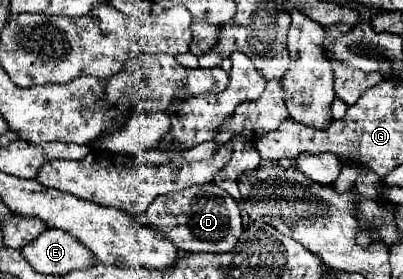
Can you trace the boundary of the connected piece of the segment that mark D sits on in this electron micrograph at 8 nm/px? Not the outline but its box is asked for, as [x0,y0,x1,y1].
[136,182,242,252]

